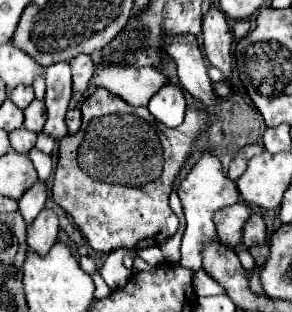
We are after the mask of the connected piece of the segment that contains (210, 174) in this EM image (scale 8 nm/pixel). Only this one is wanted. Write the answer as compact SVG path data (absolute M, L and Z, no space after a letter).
M203 155L197 165L191 169L191 173L187 175L187 179L179 185L177 189L181 205L183 205L183 213L187 219L187 229L183 235L183 245L181 245L181 265L185 269L191 271L199 271L201 269L201 251L205 245L209 243L221 243L219 235L215 231L215 223L213 223L213 213L225 205L233 205L239 201L239 191L235 187L235 181L231 181L223 169L221 163L215 155Z

